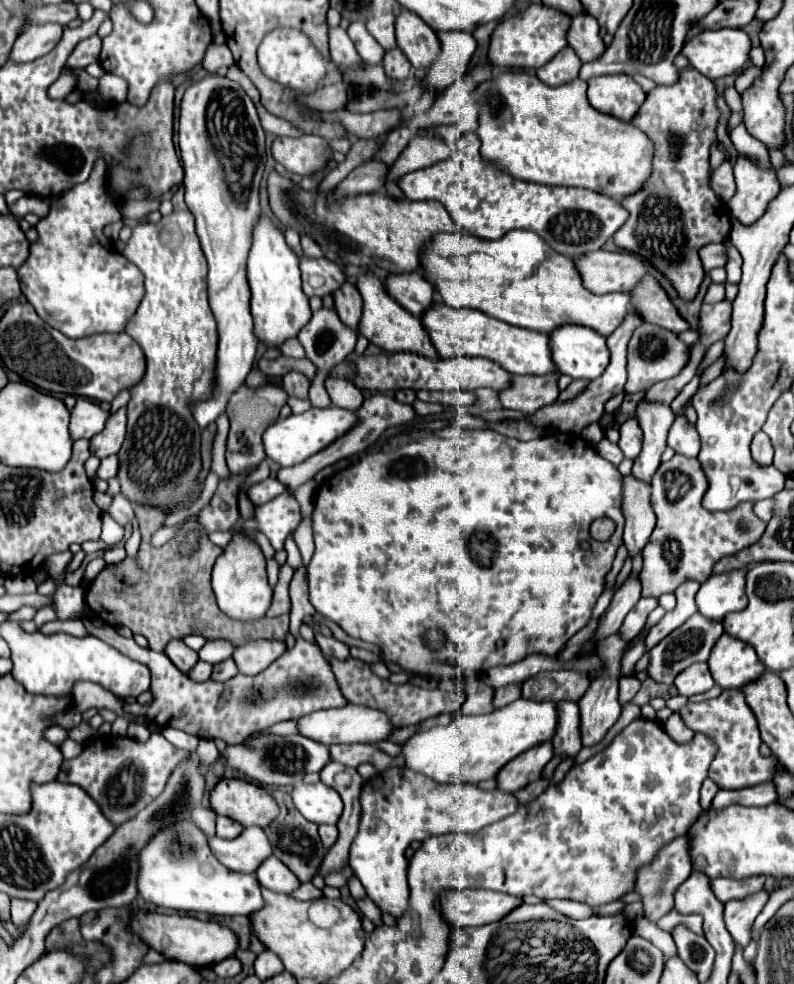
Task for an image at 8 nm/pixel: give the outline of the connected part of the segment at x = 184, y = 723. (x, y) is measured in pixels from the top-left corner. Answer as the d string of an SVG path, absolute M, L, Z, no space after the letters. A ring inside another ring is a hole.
M83 619L87 631L101 641L113 645L123 655L143 663L151 671L151 691L153 701L149 705L124 702L123 711L147 717L147 721L159 727L177 727L185 733L205 737L205 739L225 739L227 745L243 743L249 735L269 729L271 725L287 719L305 717L319 709L333 709L347 705L341 695L339 685L331 673L331 667L319 647L305 639L297 639L291 651L285 651L277 661L273 661L265 671L255 677L237 675L225 683L219 681L193 681L175 665L165 653L157 653L149 647L139 647L133 639L125 639L111 625L95 627L89 619Z

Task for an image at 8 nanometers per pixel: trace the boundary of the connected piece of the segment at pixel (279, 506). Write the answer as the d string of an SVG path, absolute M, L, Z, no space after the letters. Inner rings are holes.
M283 493L265 505L255 507L255 515L241 521L241 531L263 533L275 551L283 549L285 537L297 529L301 521L301 511L297 499L291 493Z

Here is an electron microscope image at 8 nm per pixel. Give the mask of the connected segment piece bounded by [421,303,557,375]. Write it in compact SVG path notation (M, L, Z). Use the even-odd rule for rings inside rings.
M435 303L431 311L421 317L439 357L485 357L491 359L513 375L543 375L557 373L557 367L551 359L551 339L545 333L535 333L529 329L519 329L515 325L507 325L499 319L487 317L475 309L453 309L443 303Z

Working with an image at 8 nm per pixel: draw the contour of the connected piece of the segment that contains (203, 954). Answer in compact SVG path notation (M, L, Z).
M139 911L133 917L133 929L147 941L151 949L157 949L171 961L181 961L191 967L211 967L227 957L233 957L239 949L239 937L225 925L213 921L199 921L189 915L159 915Z

